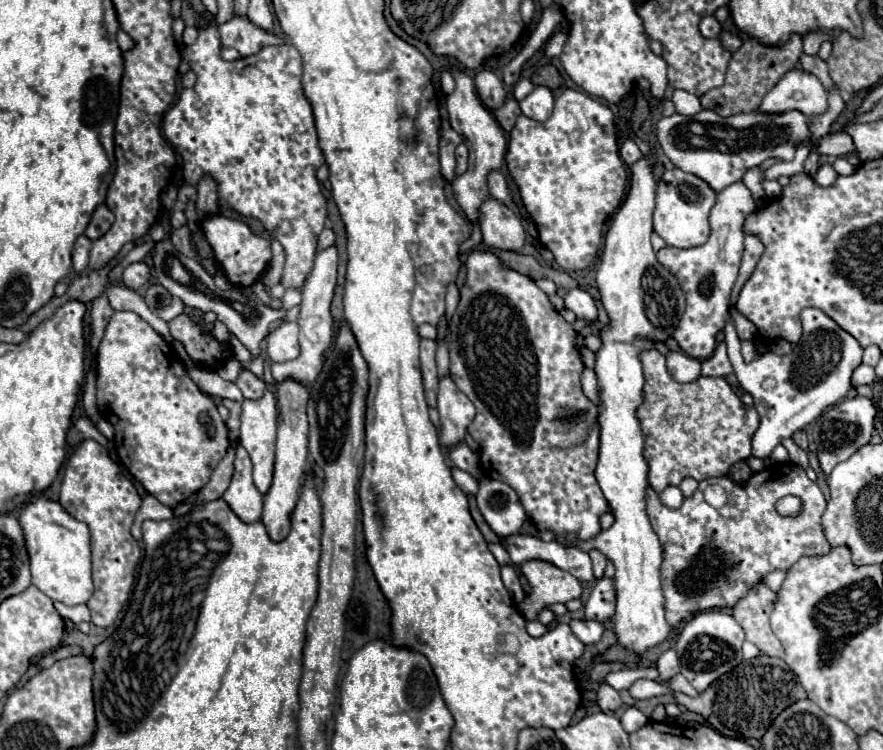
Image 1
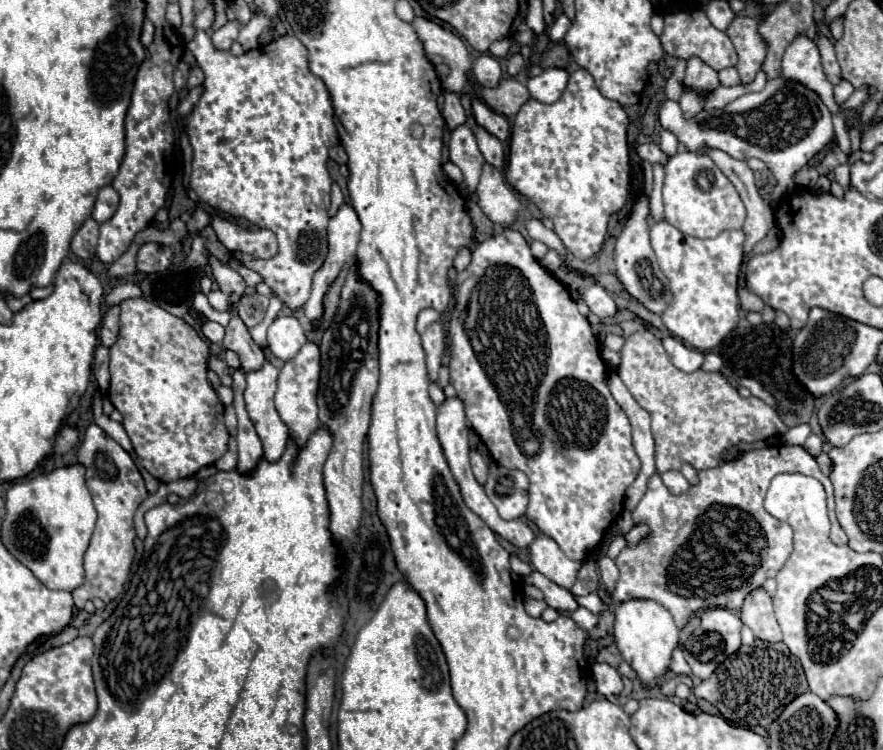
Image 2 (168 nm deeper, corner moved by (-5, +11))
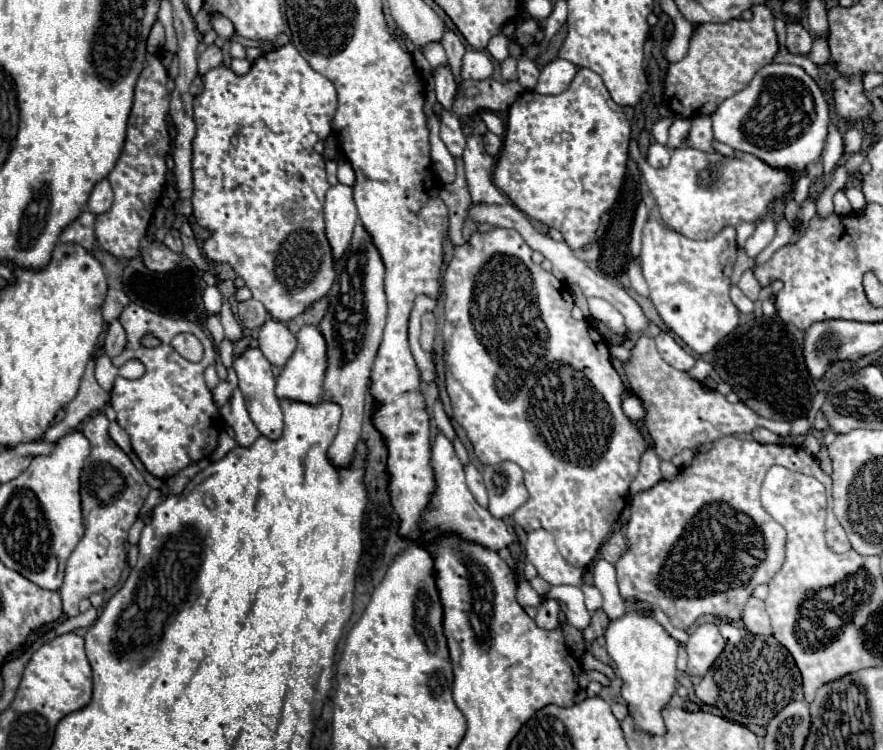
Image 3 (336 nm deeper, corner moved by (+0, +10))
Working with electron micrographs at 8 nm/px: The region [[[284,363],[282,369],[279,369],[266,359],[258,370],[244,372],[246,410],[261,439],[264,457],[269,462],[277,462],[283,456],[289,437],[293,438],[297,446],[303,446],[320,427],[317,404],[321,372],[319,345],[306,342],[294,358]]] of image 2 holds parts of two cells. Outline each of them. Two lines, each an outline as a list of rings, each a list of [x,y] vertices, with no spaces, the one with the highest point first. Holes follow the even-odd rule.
[[[306,342],[294,358],[284,361],[279,371],[274,403],[279,416],[289,428],[290,437],[297,446],[303,446],[309,436],[320,427],[317,396],[320,384],[321,351],[319,345]]]
[[[265,360],[263,366],[258,370],[251,370],[251,372],[244,372],[246,379],[246,387],[244,390],[244,401],[249,418],[253,421],[257,435],[261,439],[264,451],[264,457],[269,462],[277,462],[283,452],[290,437],[289,428],[279,416],[277,408],[274,403],[274,396],[277,389],[279,368],[271,364],[269,360]]]

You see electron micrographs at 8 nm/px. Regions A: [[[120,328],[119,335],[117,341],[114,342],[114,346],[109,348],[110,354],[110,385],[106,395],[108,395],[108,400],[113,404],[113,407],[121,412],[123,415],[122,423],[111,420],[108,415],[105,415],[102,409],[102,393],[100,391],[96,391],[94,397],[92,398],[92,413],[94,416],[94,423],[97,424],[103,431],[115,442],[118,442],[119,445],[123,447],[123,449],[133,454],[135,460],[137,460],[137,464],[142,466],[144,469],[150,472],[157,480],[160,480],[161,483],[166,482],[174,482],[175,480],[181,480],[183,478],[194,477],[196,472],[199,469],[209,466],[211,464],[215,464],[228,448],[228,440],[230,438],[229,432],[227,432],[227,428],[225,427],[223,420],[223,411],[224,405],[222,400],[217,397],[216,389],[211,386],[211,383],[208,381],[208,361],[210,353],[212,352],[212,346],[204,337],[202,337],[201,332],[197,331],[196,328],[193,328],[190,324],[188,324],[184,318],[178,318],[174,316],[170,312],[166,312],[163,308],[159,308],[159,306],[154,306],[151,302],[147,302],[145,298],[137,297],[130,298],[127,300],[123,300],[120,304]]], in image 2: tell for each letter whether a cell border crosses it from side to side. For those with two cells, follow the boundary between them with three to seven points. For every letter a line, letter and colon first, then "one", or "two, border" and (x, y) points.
A: two, border (122, 423), (121, 425), (132, 445), (133, 453)

